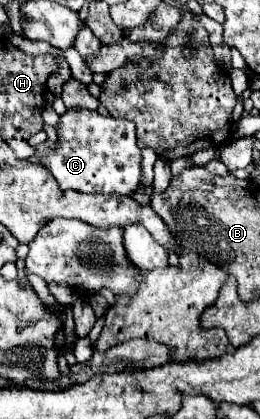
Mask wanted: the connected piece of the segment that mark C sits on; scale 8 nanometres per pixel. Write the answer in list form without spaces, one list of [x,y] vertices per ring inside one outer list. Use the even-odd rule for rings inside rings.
[[[67,111],[61,117],[59,123],[59,147],[55,153],[47,155],[41,165],[45,165],[51,175],[57,179],[59,187],[75,189],[83,193],[119,193],[119,195],[131,195],[141,185],[141,149],[137,147],[135,139],[135,125],[131,121],[115,119],[115,117],[103,117],[99,113],[91,111]]]

